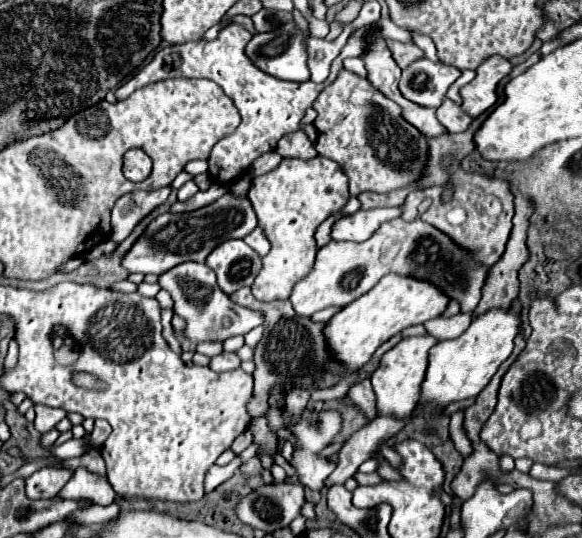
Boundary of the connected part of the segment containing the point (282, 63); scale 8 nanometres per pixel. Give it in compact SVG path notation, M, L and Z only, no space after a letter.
M291 20L291 22L287 22L283 26L283 32L255 34L251 38L251 42L247 44L245 52L259 70L263 70L263 72L267 72L267 74L271 74L271 76L275 76L279 80L307 82L311 78L311 72L307 68L307 38L309 38L307 32L297 28L295 20Z

